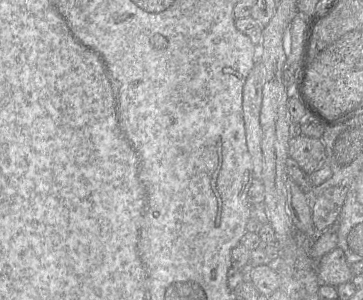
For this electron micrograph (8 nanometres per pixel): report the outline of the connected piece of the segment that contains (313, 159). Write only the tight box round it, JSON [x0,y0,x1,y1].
[289,133,326,175]

